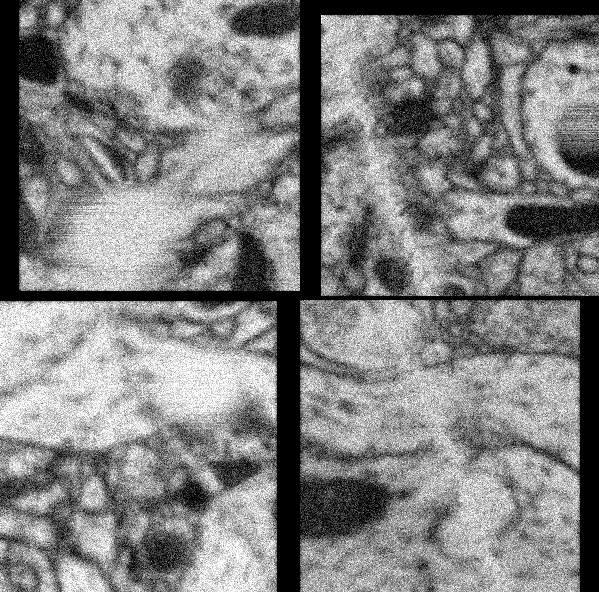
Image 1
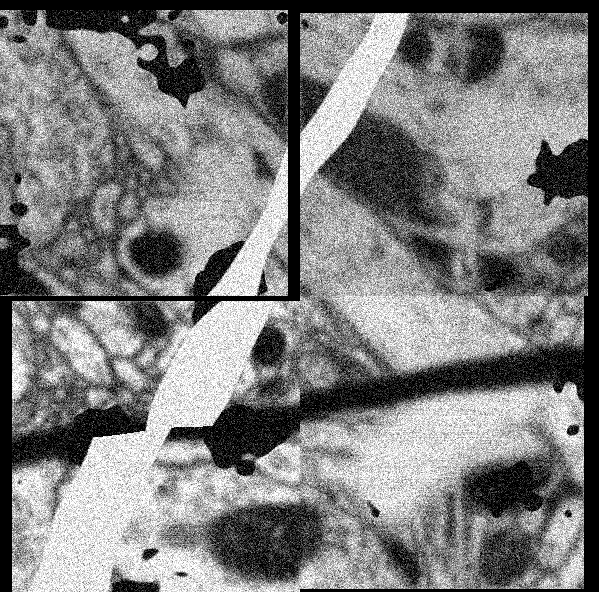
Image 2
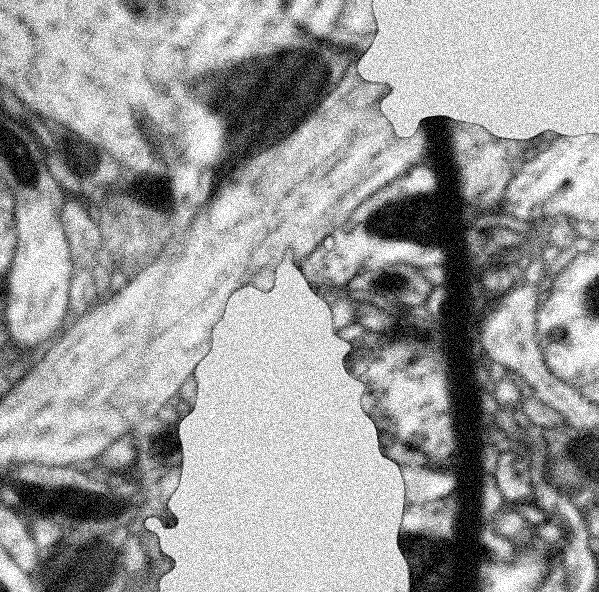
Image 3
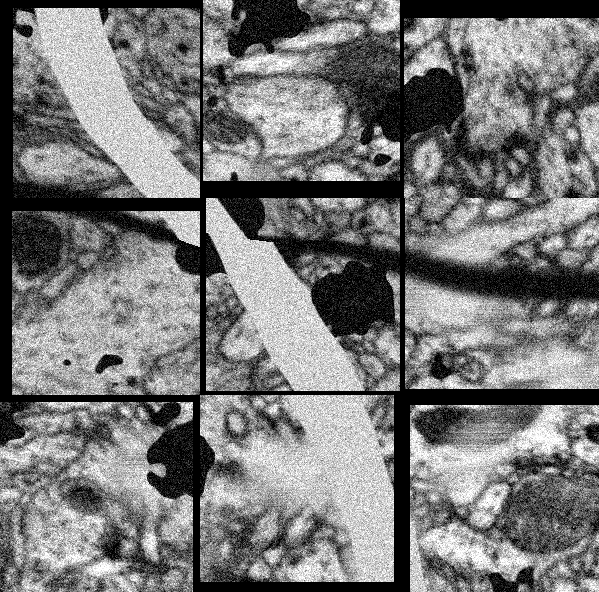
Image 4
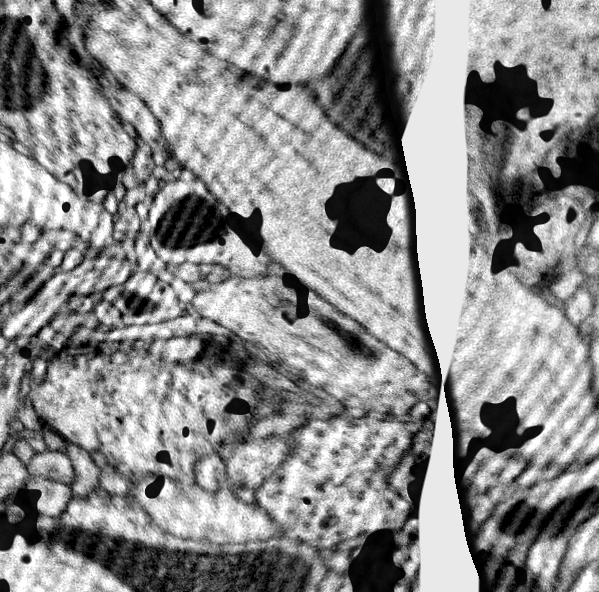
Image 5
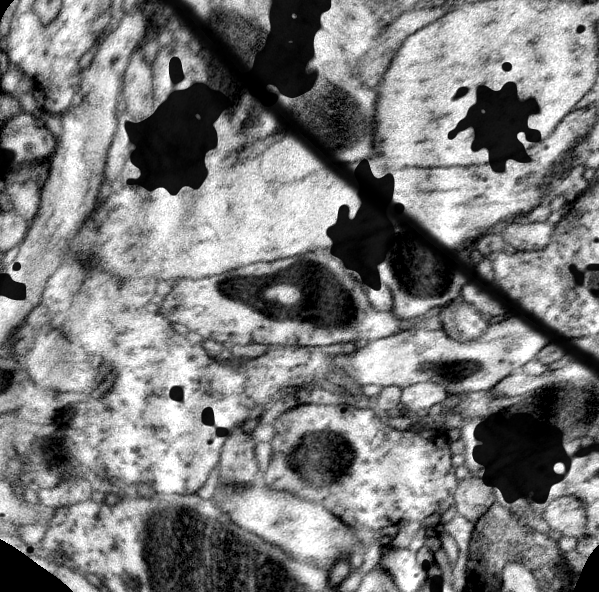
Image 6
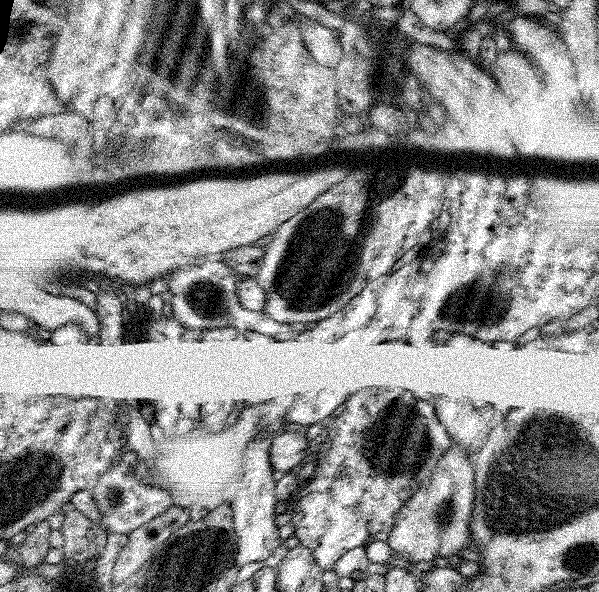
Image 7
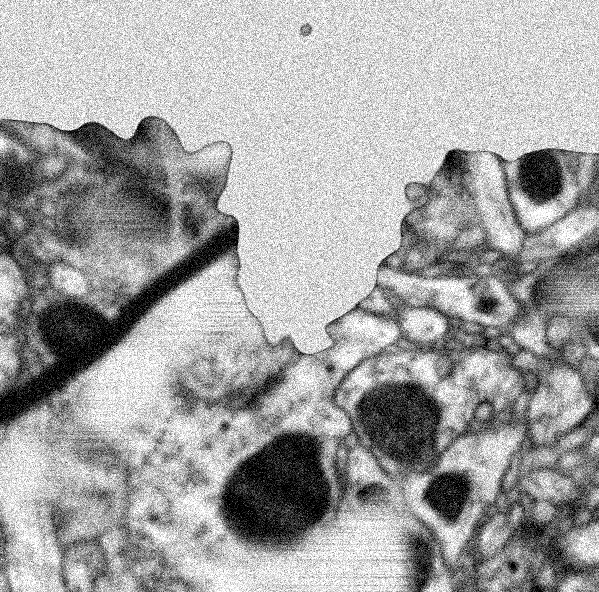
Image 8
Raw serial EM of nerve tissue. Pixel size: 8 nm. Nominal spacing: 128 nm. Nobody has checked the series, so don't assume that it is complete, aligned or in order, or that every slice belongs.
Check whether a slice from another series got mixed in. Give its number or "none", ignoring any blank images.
4

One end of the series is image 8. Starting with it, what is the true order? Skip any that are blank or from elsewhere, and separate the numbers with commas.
8, 7, 6, 5, 3, 2, 1

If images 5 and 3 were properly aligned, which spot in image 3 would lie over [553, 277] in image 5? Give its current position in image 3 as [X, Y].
[118, 268]

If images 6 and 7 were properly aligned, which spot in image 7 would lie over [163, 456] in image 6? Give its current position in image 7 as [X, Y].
[515, 297]

